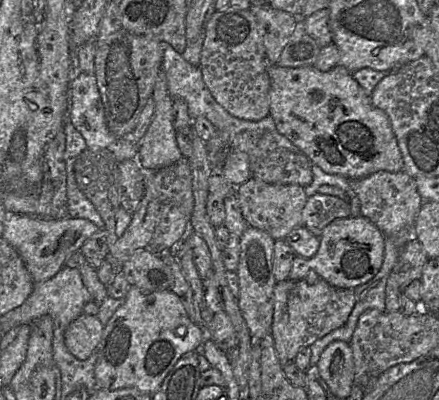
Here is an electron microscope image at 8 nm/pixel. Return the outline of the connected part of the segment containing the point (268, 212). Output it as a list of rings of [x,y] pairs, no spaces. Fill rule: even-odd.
[[[254,177],[236,188],[235,194],[247,224],[268,233],[274,240],[285,239],[295,228],[302,226],[302,211],[308,199],[304,187],[299,185],[269,184]]]

